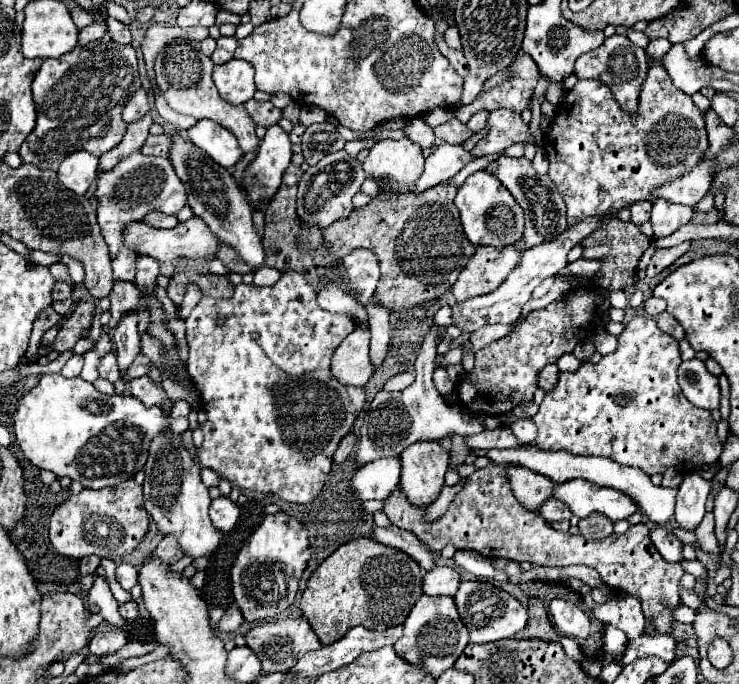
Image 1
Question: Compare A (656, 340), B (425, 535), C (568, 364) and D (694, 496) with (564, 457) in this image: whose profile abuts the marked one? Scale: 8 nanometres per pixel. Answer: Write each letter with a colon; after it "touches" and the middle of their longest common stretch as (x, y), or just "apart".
A: touches (593, 455)
B: touches (499, 465)
C: apart
D: touches (675, 502)

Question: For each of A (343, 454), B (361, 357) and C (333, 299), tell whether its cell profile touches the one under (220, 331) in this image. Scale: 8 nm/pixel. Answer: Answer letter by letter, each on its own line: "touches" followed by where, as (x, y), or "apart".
A: touches (337, 447)
B: touches (331, 366)
C: touches (329, 310)

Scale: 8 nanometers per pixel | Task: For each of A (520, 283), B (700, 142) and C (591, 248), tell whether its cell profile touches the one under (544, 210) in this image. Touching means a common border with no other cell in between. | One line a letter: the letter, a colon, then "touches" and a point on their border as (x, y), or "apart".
A: touches (547, 241)
B: touches (562, 197)
C: apart

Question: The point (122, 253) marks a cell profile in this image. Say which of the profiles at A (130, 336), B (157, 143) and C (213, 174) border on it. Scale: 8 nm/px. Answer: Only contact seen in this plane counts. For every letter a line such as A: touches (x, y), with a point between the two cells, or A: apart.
A: apart
B: touches (153, 155)
C: touches (179, 179)

